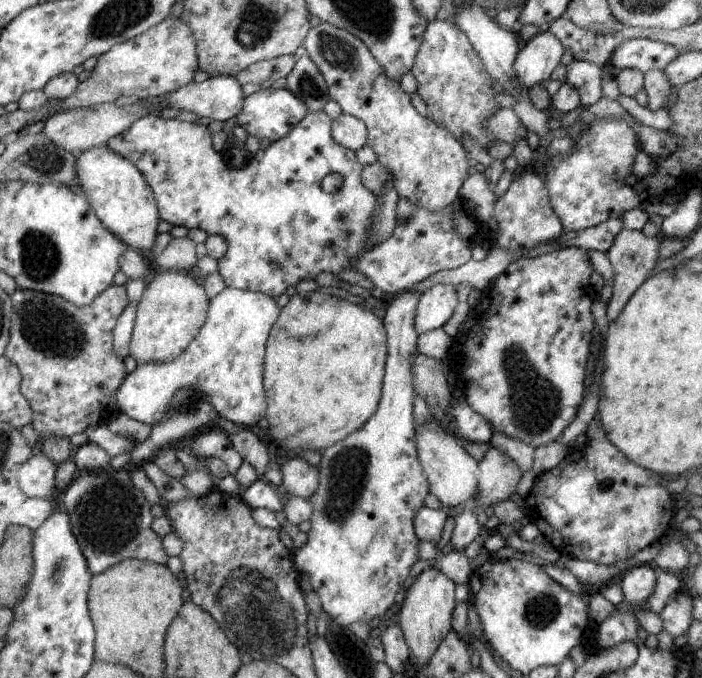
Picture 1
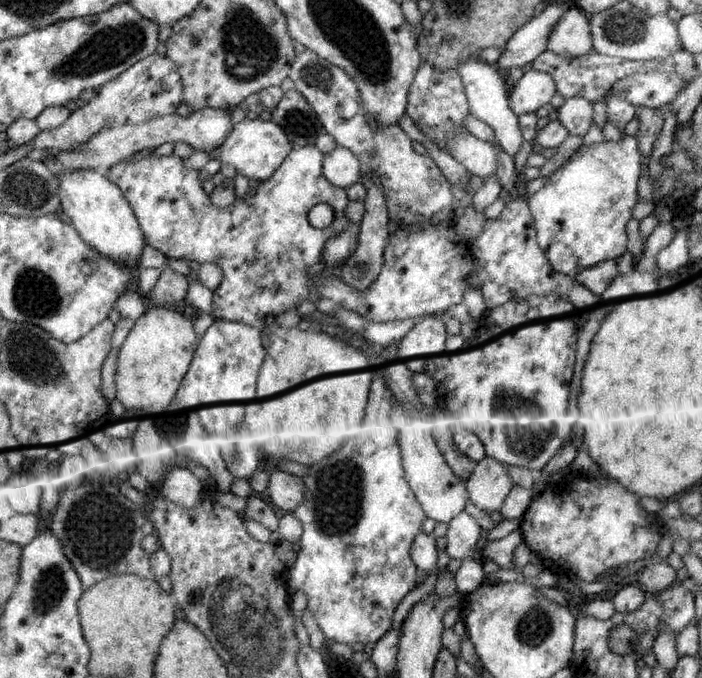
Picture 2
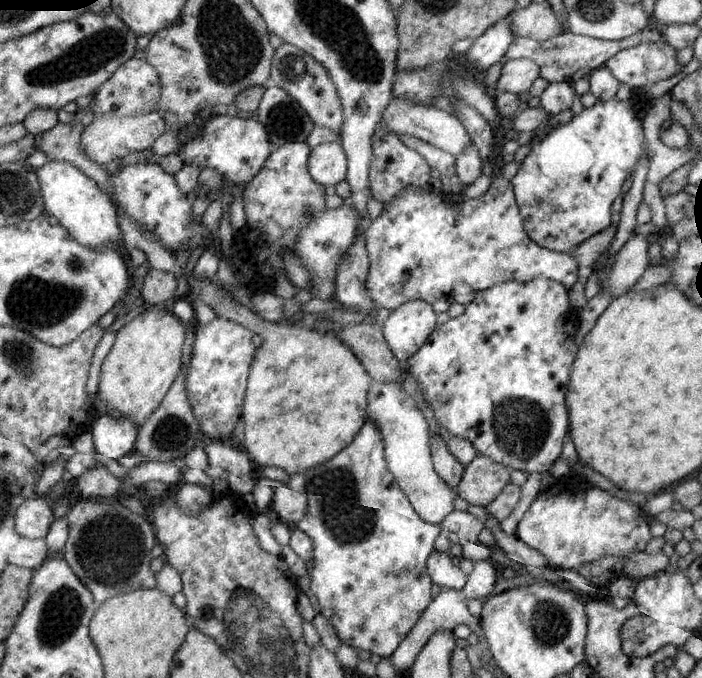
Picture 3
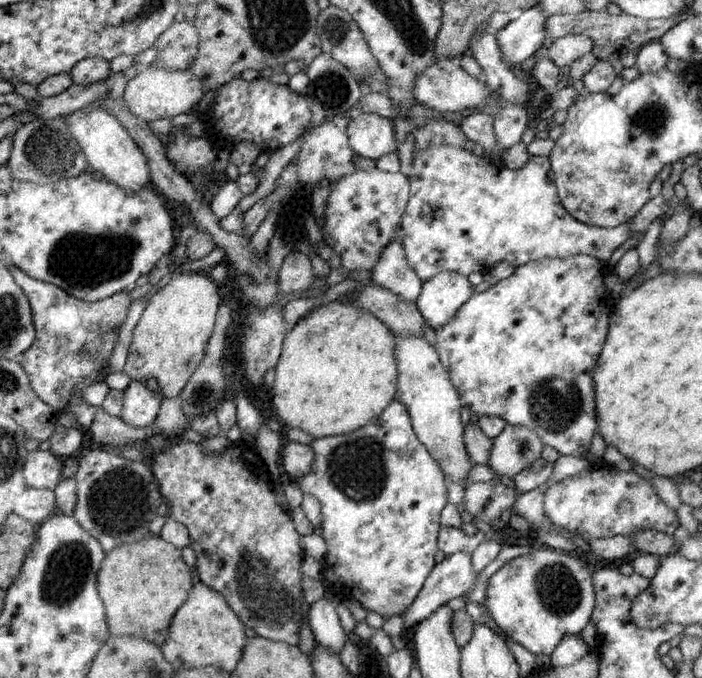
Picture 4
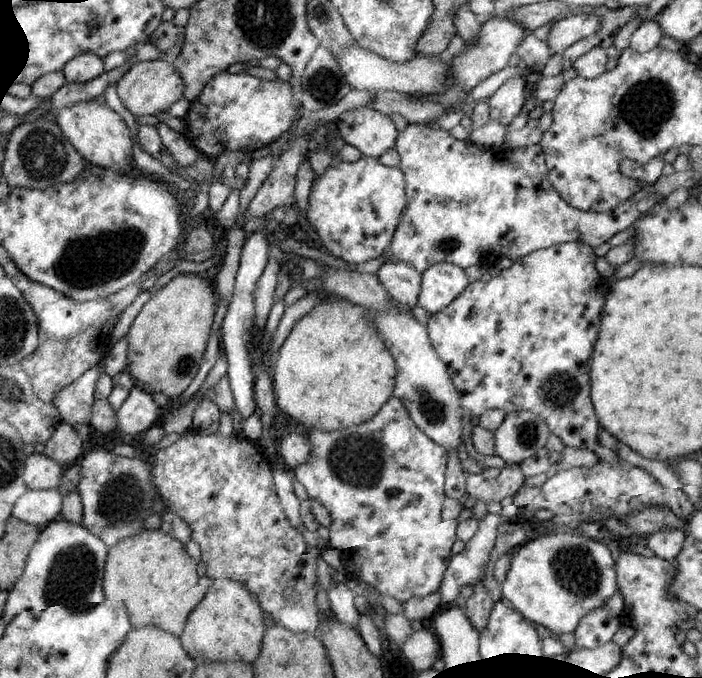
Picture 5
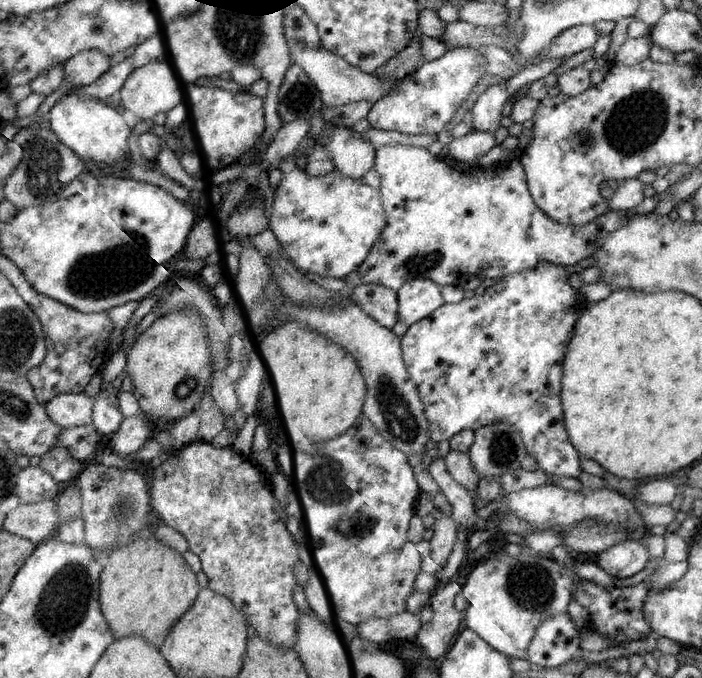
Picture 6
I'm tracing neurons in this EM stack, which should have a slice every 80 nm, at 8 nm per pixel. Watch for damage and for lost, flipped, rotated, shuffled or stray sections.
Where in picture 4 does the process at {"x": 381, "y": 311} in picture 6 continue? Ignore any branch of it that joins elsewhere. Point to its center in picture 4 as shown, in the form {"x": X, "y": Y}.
{"x": 392, "y": 273}

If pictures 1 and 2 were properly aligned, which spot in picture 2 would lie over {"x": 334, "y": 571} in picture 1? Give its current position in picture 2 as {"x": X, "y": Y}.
{"x": 325, "y": 589}

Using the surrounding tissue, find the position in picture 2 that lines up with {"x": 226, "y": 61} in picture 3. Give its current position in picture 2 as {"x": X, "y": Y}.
{"x": 245, "y": 63}

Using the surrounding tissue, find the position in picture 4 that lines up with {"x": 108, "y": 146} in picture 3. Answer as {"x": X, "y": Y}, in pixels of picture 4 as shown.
{"x": 150, "y": 104}

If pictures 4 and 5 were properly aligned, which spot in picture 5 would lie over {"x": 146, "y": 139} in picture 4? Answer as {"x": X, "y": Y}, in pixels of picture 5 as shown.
{"x": 139, "y": 138}

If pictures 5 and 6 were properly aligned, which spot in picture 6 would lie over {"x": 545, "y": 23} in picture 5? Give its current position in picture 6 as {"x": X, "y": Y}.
{"x": 528, "y": 40}

